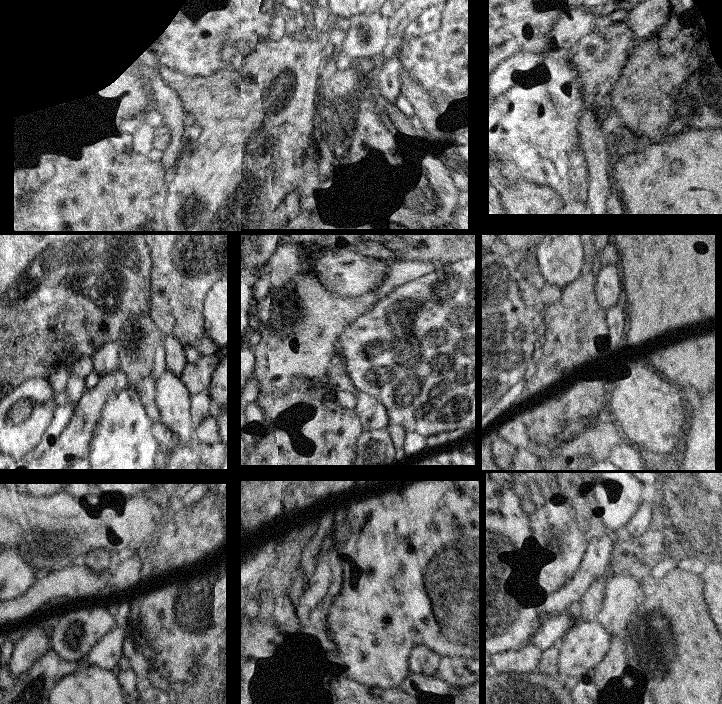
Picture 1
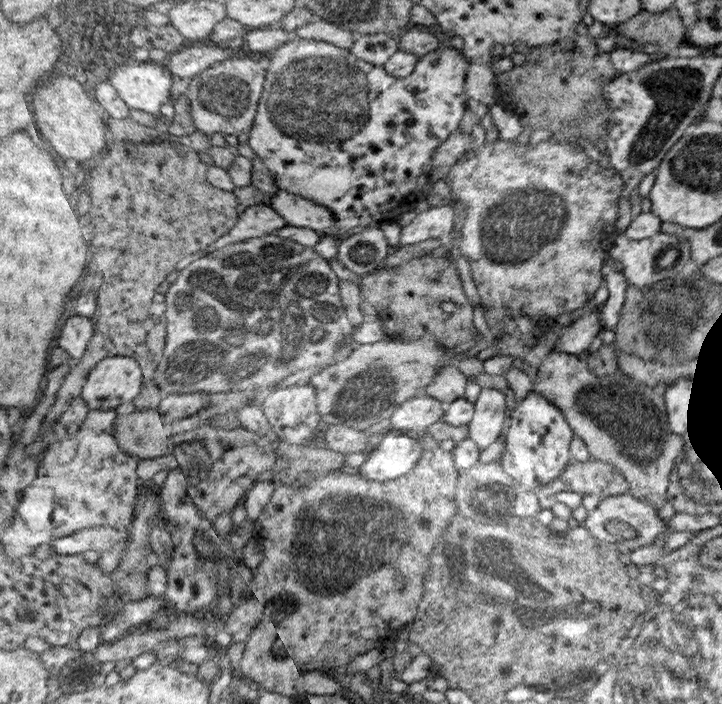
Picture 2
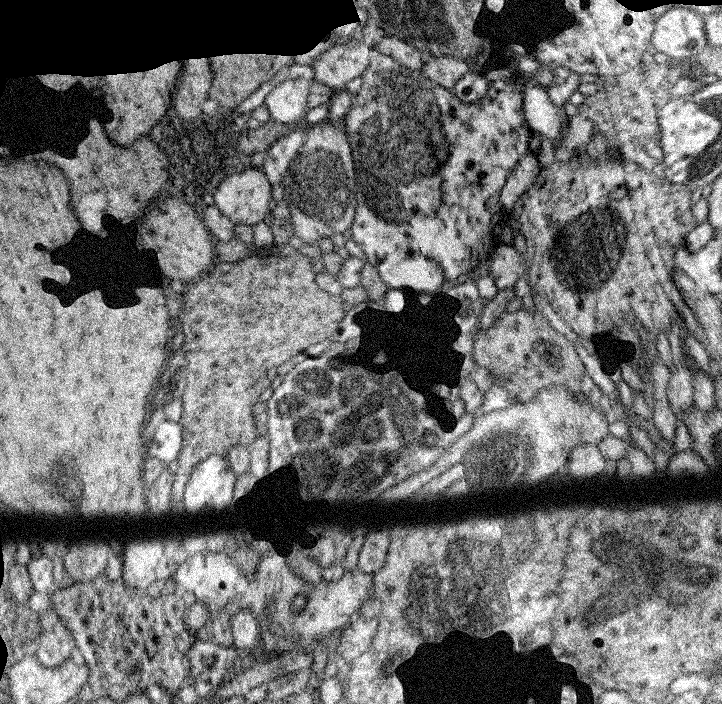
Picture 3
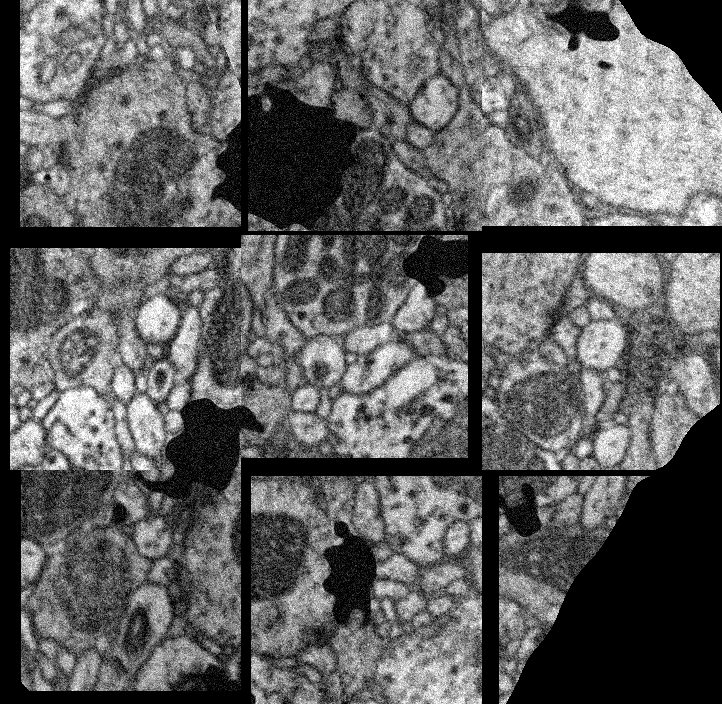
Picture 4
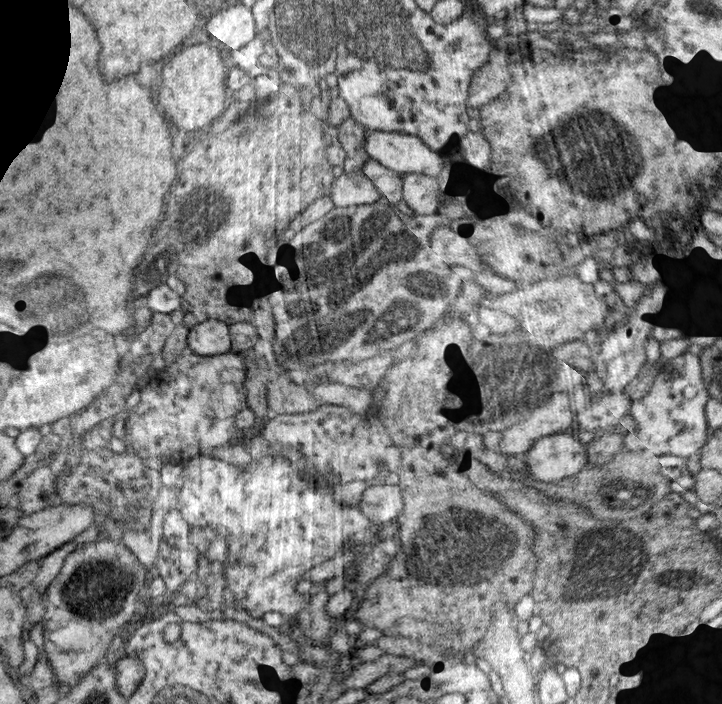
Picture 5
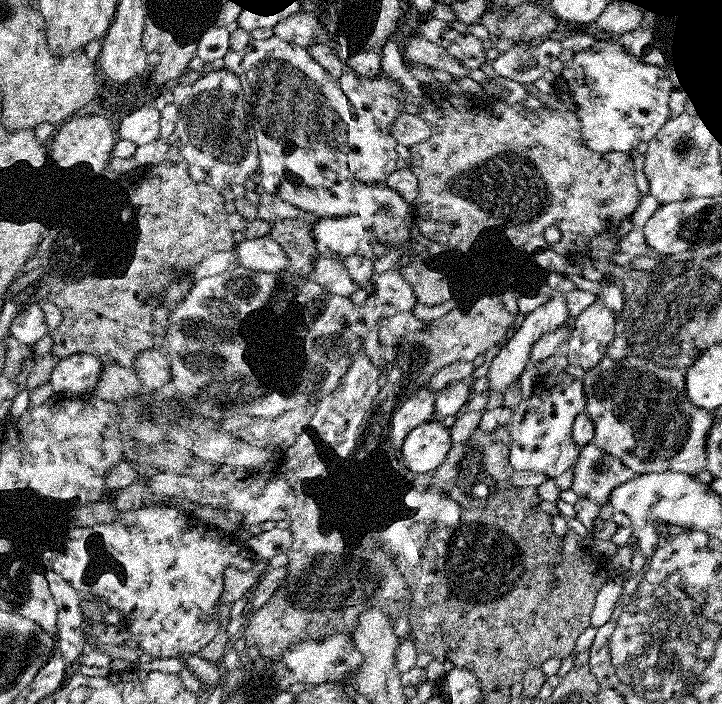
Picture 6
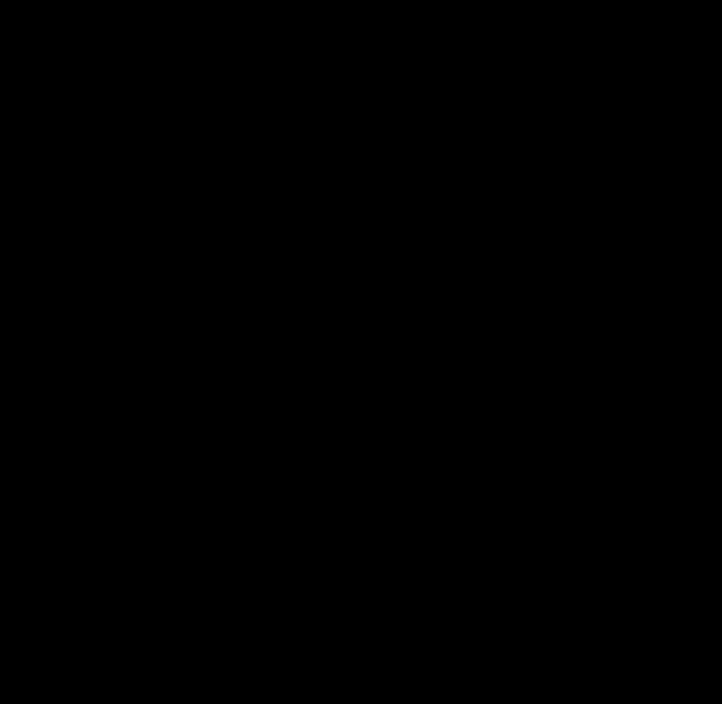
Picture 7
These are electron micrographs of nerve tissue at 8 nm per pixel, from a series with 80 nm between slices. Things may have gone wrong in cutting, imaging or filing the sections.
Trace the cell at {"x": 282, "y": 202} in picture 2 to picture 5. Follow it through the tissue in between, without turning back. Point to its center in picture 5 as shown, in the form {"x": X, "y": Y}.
{"x": 406, "y": 154}

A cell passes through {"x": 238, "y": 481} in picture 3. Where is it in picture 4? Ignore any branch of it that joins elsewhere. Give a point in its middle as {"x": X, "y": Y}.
{"x": 390, "y": 118}

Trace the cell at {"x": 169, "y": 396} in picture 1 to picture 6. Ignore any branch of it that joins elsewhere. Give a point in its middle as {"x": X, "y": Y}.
{"x": 510, "y": 363}

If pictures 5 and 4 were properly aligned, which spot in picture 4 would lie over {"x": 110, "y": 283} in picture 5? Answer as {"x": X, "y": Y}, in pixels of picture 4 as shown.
{"x": 541, "y": 66}

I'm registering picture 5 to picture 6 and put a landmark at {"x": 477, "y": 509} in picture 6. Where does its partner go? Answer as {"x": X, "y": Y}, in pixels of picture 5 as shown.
{"x": 615, "y": 513}

